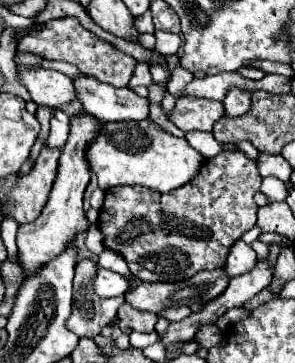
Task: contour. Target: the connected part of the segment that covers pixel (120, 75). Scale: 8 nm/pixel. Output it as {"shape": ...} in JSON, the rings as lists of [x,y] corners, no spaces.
{"shape":[[[64,17],[64,19],[54,19],[48,21],[46,27],[42,29],[34,29],[30,35],[26,35],[20,45],[18,51],[30,51],[36,53],[44,59],[54,59],[54,61],[66,61],[76,65],[82,73],[96,77],[98,81],[110,83],[114,87],[126,87],[134,69],[136,69],[136,59],[122,53],[118,47],[114,47],[112,43],[96,37],[94,33],[90,33],[88,29],[84,29],[80,25],[78,19],[72,17]]]}

